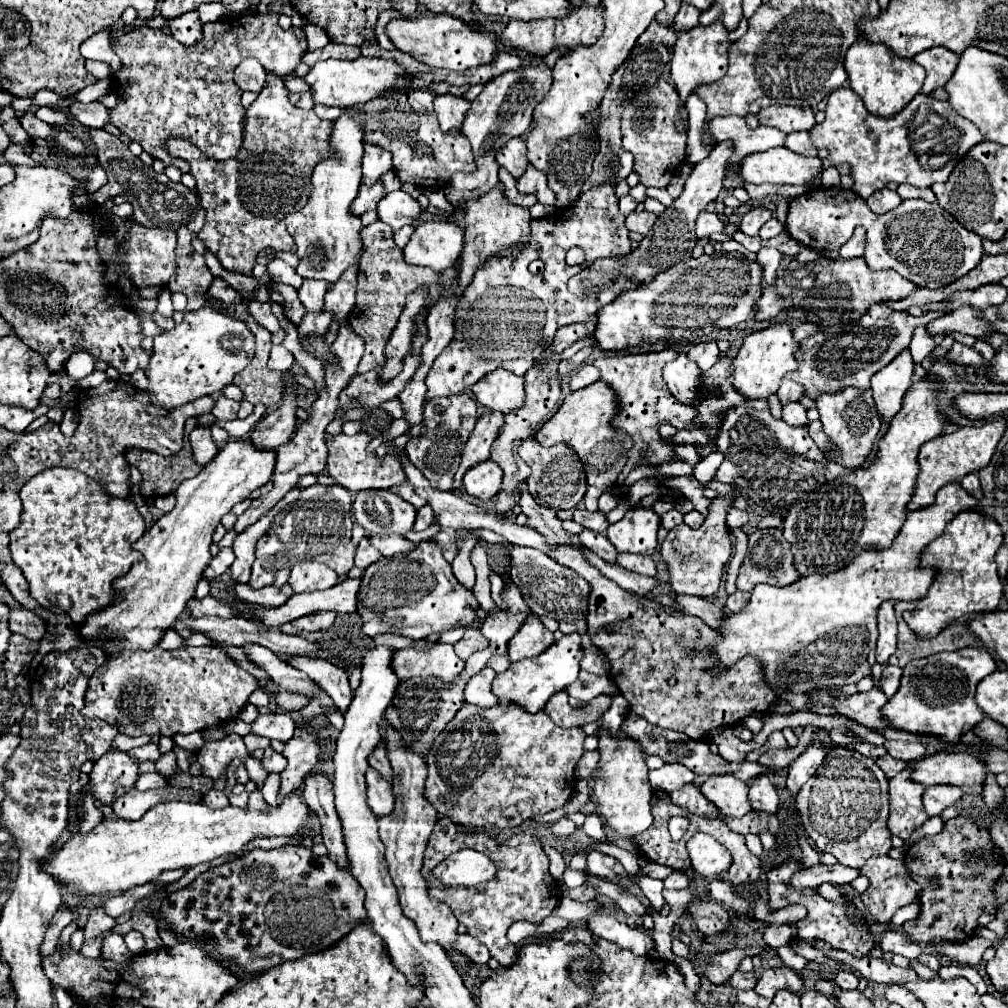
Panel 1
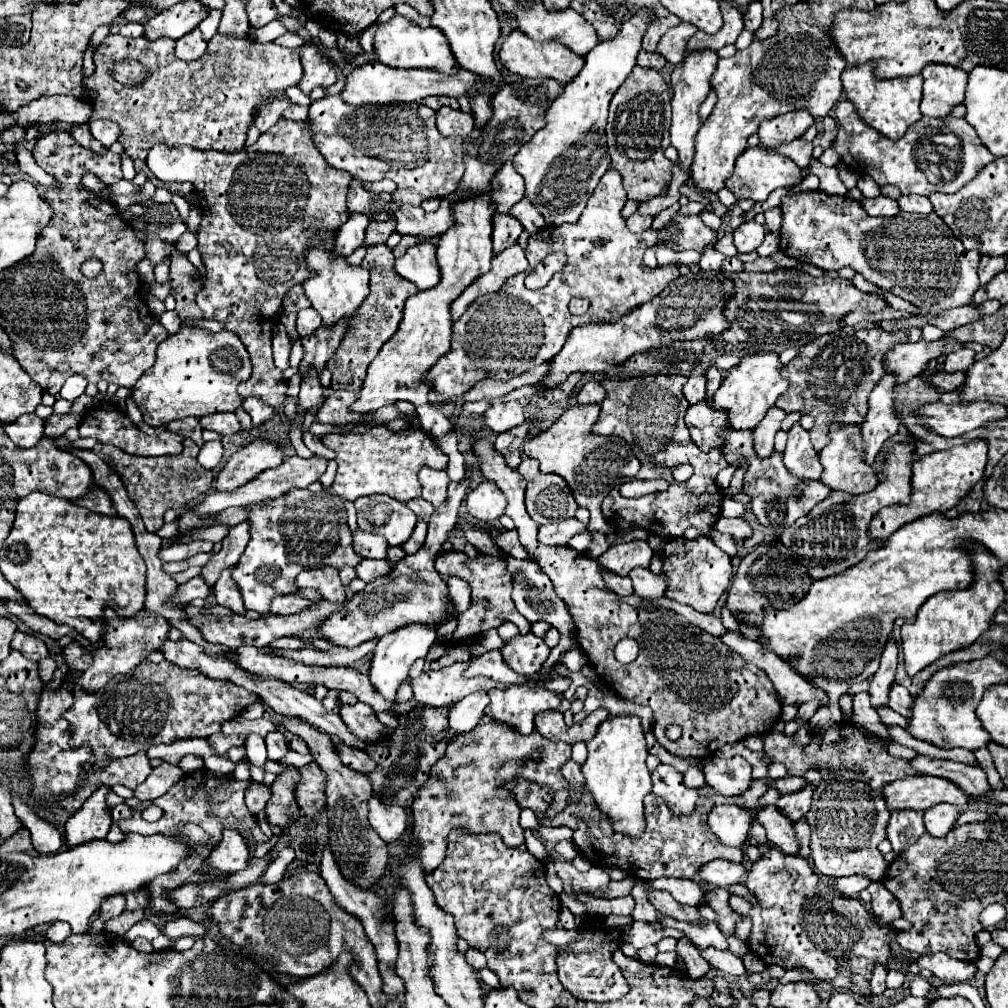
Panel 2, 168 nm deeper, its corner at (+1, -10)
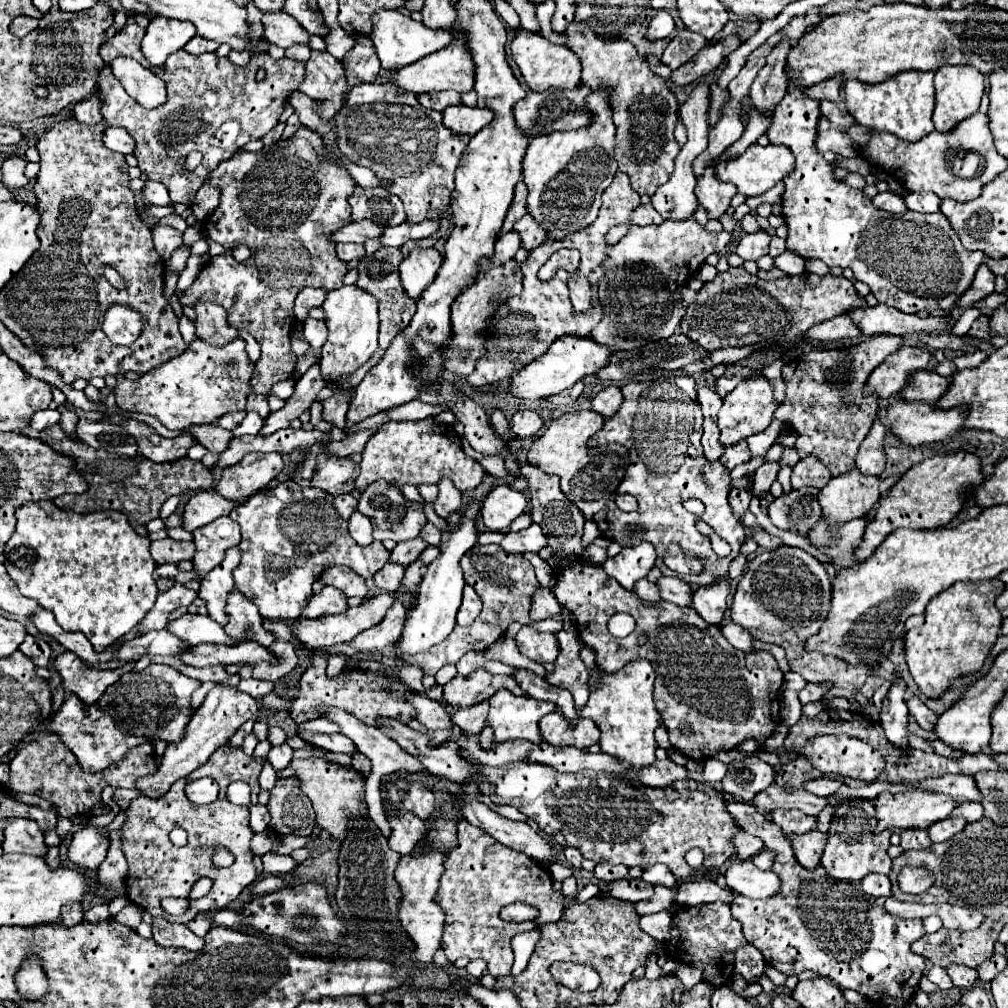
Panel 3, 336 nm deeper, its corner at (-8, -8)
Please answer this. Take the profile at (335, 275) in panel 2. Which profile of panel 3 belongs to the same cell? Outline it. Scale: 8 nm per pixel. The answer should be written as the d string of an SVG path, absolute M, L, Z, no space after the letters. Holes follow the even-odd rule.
M344 285L328 293L322 309L328 317L328 339L320 353L320 371L326 387L336 391L340 389L344 375L352 375L358 367L362 367L378 347L378 299L356 285Z

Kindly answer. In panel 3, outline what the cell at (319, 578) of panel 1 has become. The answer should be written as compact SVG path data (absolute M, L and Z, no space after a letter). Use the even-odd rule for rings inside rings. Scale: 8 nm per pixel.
M334 565L322 573L322 581L324 585L338 587L340 591L344 591L346 597L366 597L368 595L368 587L364 579L358 577L358 573L354 573L350 567Z

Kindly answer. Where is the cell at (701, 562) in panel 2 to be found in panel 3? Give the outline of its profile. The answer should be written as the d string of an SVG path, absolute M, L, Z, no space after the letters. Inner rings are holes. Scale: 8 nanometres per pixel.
M720 579L714 585L700 587L692 593L692 607L698 611L698 615L708 621L710 625L720 625L726 611L726 597L728 597L728 579Z

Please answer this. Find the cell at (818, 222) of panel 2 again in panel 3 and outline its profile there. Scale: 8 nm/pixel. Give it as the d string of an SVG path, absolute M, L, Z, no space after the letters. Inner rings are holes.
M788 87L784 99L776 105L772 125L768 127L768 139L776 145L786 145L796 163L790 177L784 179L786 191L782 195L782 217L788 227L786 249L804 257L804 259L822 259L828 267L850 267L854 277L870 287L880 303L896 307L904 313L918 313L918 311L952 311L958 297L970 287L974 273L982 263L980 251L966 251L950 227L948 219L942 213L922 215L914 211L906 211L904 215L892 215L888 211L880 211L872 205L872 201L862 193L862 189L854 189L844 181L834 177L834 167L828 163L818 149L814 149L816 125L820 119L818 101L806 97L802 89Z

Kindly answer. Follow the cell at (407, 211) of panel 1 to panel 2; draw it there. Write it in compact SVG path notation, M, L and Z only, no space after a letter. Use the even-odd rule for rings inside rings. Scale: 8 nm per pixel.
M389 217L385 221L371 221L367 227L365 243L367 243L367 247L371 247L375 243L385 243L391 233L395 233L395 219L393 217Z

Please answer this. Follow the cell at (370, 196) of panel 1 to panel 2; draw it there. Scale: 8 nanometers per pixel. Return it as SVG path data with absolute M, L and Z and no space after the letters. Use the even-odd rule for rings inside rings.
M351 215L347 217L347 221L339 227L337 231L337 253L339 255L351 255L365 239L365 227L369 225L369 217L367 215Z

